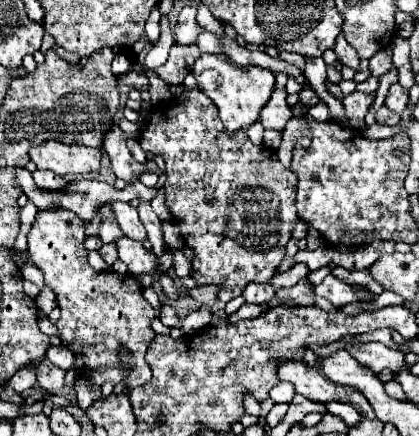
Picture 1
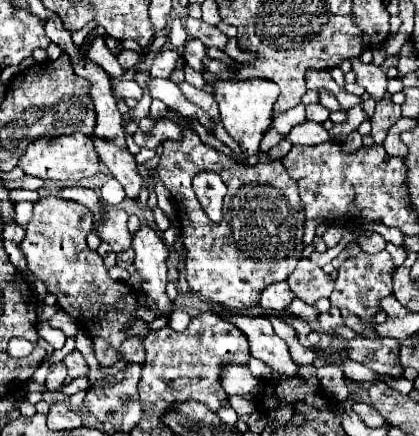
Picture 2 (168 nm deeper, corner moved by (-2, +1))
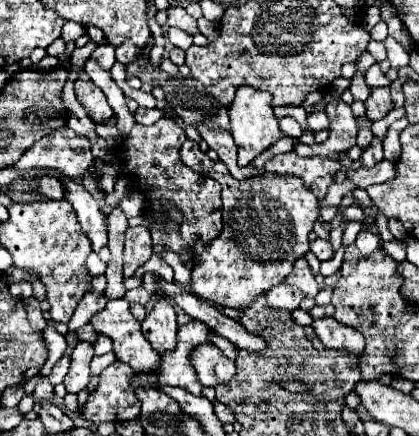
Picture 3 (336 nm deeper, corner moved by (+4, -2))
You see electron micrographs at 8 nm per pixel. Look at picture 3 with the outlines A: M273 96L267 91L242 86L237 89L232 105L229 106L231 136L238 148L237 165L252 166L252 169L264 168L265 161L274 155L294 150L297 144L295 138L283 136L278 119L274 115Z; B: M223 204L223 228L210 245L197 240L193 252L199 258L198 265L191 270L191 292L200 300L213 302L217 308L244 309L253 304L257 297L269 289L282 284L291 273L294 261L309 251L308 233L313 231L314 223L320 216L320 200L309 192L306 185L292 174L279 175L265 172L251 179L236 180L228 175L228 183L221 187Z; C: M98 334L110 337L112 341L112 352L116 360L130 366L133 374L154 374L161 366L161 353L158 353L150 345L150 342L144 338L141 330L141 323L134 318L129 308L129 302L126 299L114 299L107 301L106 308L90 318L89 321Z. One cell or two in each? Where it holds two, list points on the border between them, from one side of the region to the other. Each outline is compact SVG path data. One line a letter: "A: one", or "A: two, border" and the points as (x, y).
A: two, border (282, 135), (266, 150), (251, 165)
B: one
C: one

